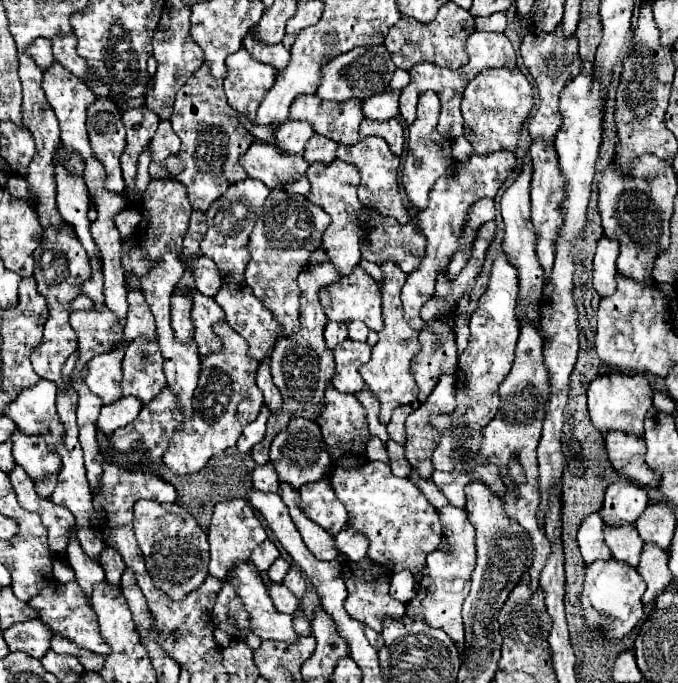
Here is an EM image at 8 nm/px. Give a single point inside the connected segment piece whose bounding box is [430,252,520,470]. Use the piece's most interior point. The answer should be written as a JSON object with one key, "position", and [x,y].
{"position":[494,330]}

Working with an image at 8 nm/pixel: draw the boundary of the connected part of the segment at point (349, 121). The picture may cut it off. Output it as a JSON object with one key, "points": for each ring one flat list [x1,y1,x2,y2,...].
{"points":[[298,96,290,106,290,118,302,120,314,126,314,130,322,136,338,144,356,144,358,126,362,122,362,100,346,100,346,102,330,102,318,100,318,96]]}

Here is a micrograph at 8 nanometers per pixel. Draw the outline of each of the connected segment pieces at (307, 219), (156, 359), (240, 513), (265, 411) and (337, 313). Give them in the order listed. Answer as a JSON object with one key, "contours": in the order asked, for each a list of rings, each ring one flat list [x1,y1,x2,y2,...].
{"contours":[[[280,188,272,190,266,198,260,218,250,234,250,254,252,260,246,266,246,284,252,288,254,296,274,314,282,324,278,338,298,332,298,272,306,264,312,250,320,246,322,232,328,228,330,216,308,198,300,194,288,194]],[[140,338,134,340,128,346,122,366,124,366,122,380,124,396,136,396,144,404,148,404,166,386,166,378,162,372,162,354,156,340,152,342,144,342]],[[226,500,214,508,212,524,208,528,208,544,210,544,210,562,208,572,218,578,226,580,228,570,236,562,246,562,252,554,252,550,266,540,266,530,262,522,258,520,256,510,250,506,248,500]],[[264,406,264,408,260,410,258,418,244,428,242,436,238,438,238,450,240,450,240,452,250,452,252,446,258,444,258,442,264,438,264,434,266,434,266,420,270,418,270,414,272,414,270,408]],[[354,268,352,274,340,276,338,284,332,284,330,288,322,288,322,292,320,292,320,304,322,304,328,320,336,320,336,322,362,320,374,332,380,332,384,328,380,286,376,284,376,280,370,274,362,272,362,268]]]}

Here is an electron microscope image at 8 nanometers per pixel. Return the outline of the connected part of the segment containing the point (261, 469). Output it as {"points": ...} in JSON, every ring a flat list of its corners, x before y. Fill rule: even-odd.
{"points":[[270,462,264,466,256,466,252,478,254,478,254,488,258,488,260,492,278,492,280,490,278,474,274,472,274,466]]}

